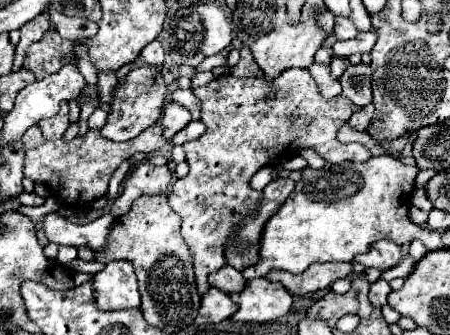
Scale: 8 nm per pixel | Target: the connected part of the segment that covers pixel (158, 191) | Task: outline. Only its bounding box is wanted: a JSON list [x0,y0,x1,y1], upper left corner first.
[111,163,171,217]

